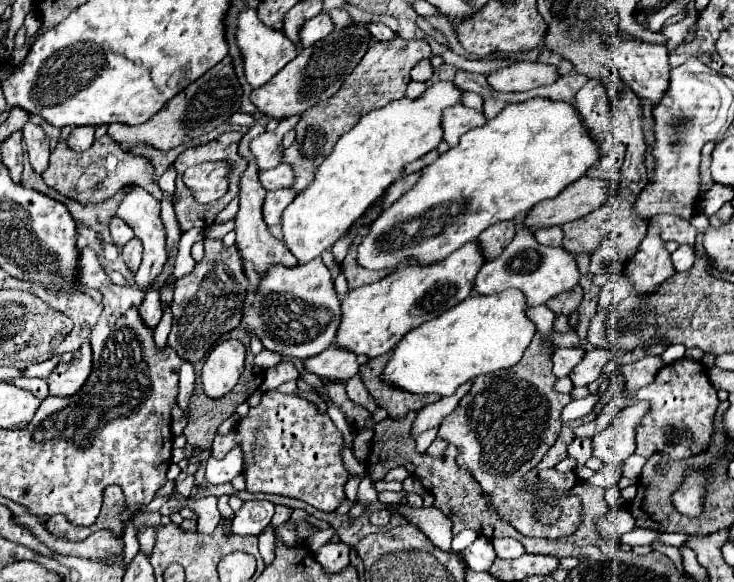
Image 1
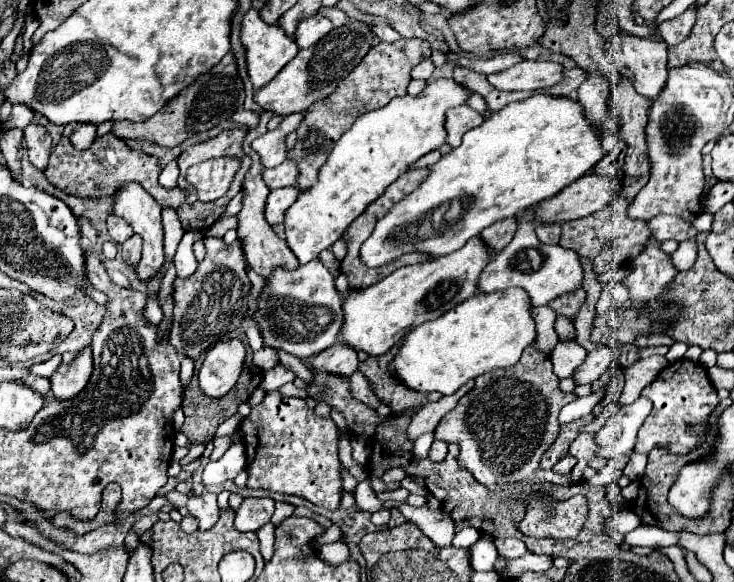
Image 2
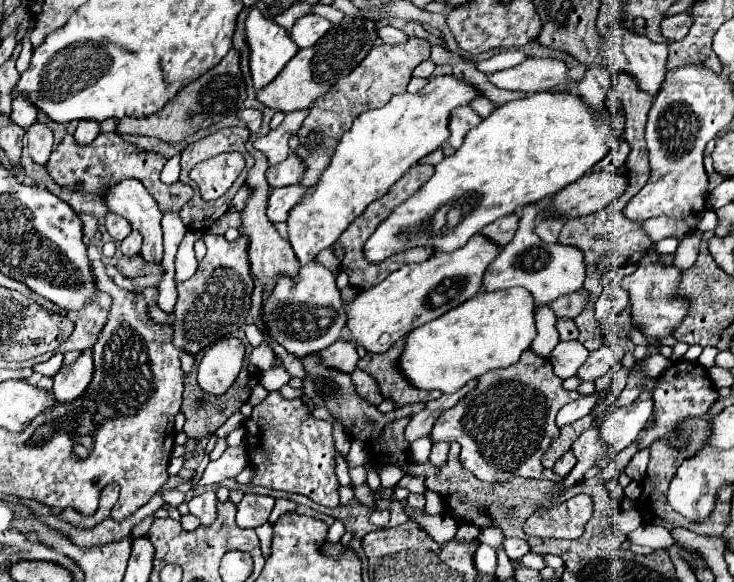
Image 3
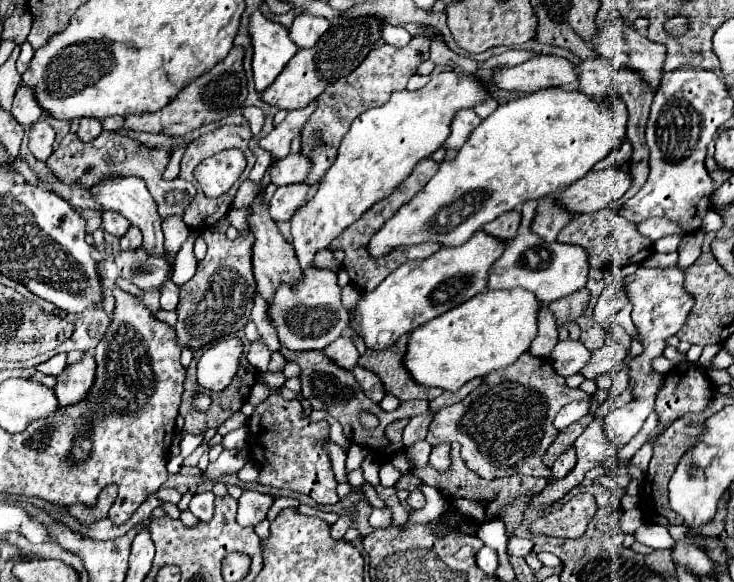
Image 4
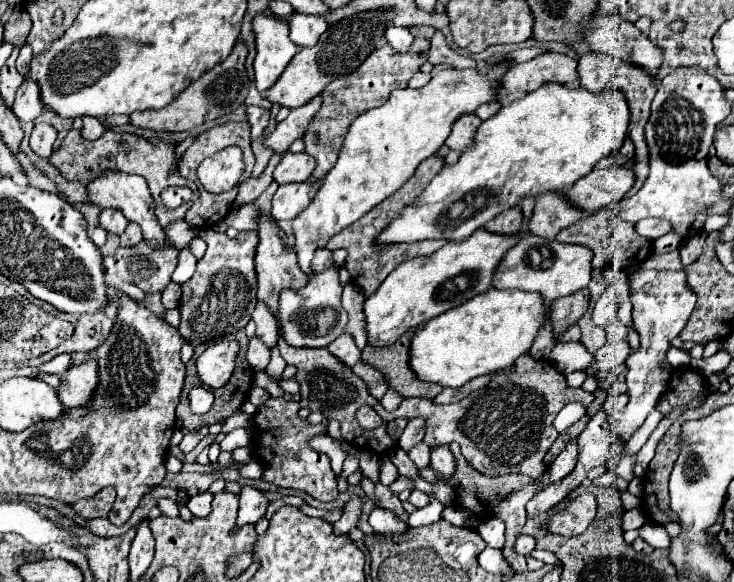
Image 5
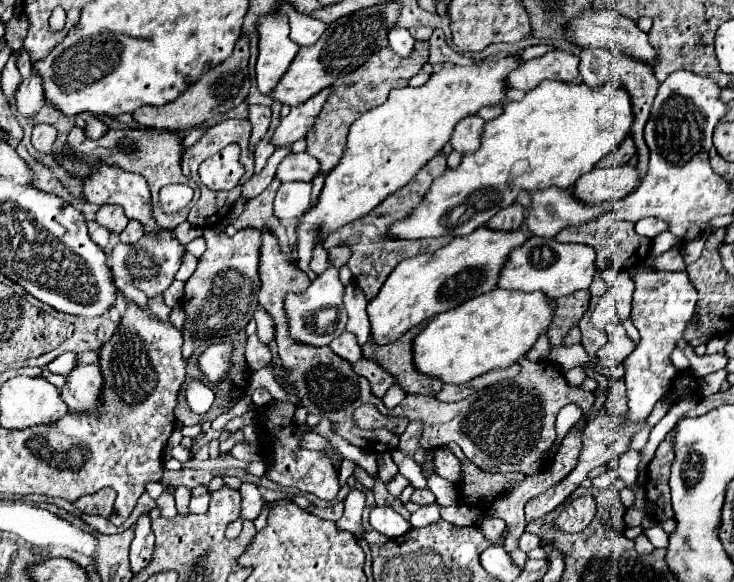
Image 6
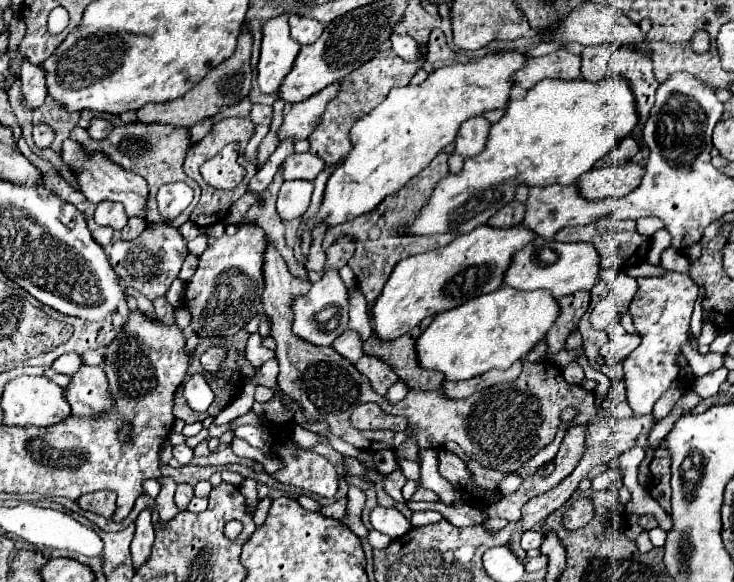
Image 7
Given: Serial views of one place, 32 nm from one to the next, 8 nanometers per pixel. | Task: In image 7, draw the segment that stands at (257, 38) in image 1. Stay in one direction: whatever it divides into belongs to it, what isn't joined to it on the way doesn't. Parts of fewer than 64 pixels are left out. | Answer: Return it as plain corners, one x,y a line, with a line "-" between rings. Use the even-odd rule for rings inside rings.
288,16
270,18
264,24
262,54
258,62
258,86
264,94
278,96
284,78
290,74
294,60
300,52
300,44
290,38

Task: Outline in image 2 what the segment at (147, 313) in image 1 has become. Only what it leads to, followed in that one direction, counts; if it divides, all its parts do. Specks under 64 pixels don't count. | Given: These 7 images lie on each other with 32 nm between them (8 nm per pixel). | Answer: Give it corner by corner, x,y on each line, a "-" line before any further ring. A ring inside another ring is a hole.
150,298
150,300
146,302
144,316
148,316
148,320
152,320
152,324
160,324
160,322
164,320
164,312
162,312
162,308
158,306
156,298

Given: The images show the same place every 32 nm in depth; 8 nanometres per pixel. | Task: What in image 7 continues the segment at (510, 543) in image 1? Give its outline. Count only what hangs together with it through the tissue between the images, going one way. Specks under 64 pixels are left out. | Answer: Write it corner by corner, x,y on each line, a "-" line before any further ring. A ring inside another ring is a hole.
530,530
530,532
524,532
522,534
522,548
524,550
540,548
542,542
544,542
544,536
540,536
540,532
536,532
536,530

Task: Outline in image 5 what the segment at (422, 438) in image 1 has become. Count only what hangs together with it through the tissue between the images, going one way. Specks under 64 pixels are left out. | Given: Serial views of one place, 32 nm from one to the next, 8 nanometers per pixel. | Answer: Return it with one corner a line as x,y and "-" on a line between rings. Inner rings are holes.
420,442
420,444
416,444
416,450
412,450
408,456
414,460
414,464
418,468
426,468
430,462
430,448

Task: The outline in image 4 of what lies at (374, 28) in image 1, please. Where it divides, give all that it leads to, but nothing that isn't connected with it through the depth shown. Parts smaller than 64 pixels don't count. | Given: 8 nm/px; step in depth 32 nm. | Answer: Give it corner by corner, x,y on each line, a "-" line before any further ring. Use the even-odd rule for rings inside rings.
386,24
382,28
382,38
386,40
386,44
390,44
394,48
404,48
412,40
412,36
408,34
408,30
404,30
400,26
390,26
390,24

